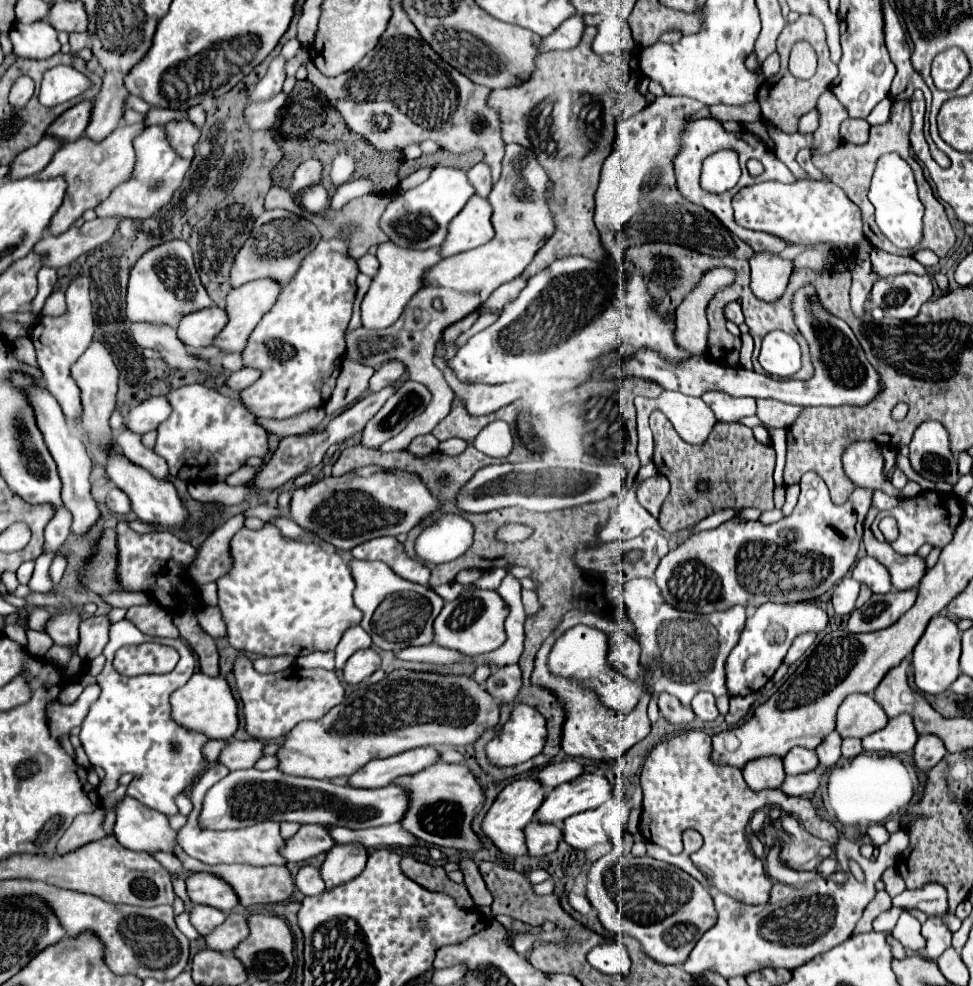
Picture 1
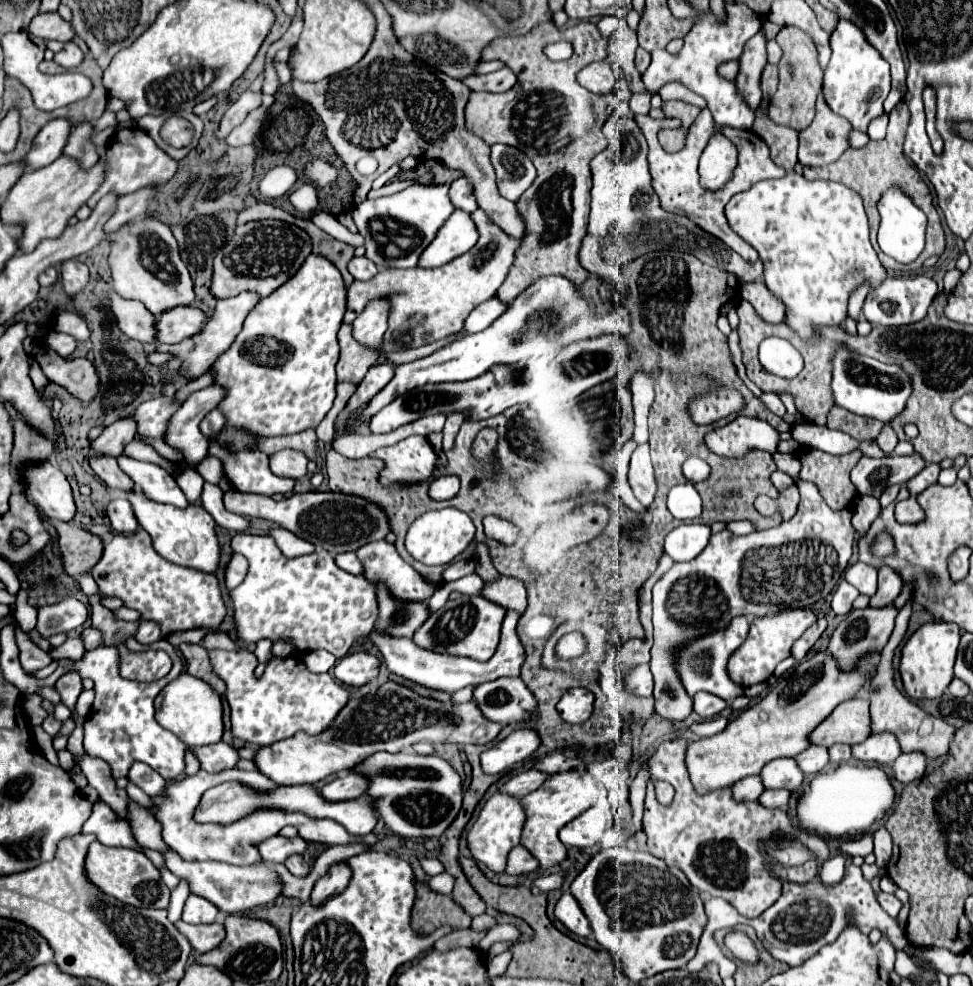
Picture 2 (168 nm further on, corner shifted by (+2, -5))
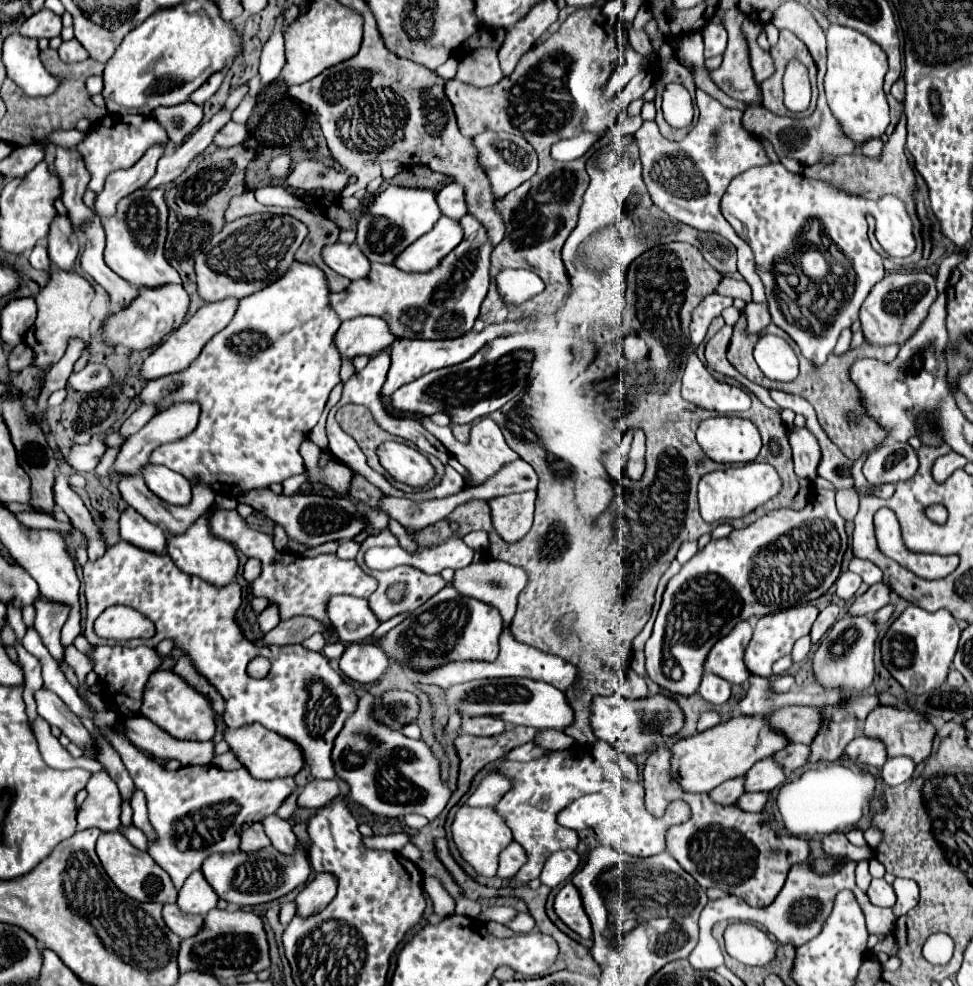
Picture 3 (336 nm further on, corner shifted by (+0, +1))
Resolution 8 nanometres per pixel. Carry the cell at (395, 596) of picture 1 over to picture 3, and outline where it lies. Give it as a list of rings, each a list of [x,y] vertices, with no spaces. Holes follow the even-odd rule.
[[[340,541],[340,545],[338,545],[338,555],[340,555],[342,559],[354,559],[356,553],[358,553],[358,549],[360,549],[360,545],[354,543],[354,541]]]

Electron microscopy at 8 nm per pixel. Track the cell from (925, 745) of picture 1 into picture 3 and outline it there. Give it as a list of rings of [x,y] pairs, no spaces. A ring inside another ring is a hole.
[[[896,757],[896,759],[888,759],[882,767],[882,781],[886,785],[900,785],[904,781],[908,781],[914,773],[914,763],[908,757]]]

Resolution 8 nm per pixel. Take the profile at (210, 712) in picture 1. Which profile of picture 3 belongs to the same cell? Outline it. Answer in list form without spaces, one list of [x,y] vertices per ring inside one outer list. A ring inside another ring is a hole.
[[[156,671],[150,675],[144,695],[142,695],[142,707],[140,713],[148,717],[152,723],[156,723],[162,731],[172,735],[174,739],[184,739],[184,741],[210,741],[214,737],[214,711],[200,695],[198,691],[192,691],[178,675],[172,671]]]

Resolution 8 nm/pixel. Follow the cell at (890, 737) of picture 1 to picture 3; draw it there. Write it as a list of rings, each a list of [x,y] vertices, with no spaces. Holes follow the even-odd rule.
[[[856,737],[848,743],[846,747],[846,757],[854,763],[860,765],[870,765],[880,769],[886,763],[886,751],[884,745],[878,739],[870,739],[870,737]]]

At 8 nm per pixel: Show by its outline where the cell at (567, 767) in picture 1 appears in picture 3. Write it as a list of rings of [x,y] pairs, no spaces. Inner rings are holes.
[[[486,775],[464,805],[494,807],[494,803],[500,801],[500,795],[504,795],[504,791],[508,791],[508,779],[504,779],[502,775]]]

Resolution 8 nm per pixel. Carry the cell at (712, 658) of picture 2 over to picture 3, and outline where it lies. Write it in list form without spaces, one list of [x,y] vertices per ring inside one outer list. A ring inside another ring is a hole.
[[[748,621],[738,623],[724,639],[720,639],[708,659],[706,659],[706,671],[712,671],[714,675],[720,675],[722,679],[742,685],[748,677],[750,671],[744,665],[744,651],[750,643],[752,637],[752,627]]]

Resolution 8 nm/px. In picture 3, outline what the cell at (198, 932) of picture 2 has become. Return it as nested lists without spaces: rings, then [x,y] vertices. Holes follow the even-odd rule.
[[[164,905],[162,919],[168,925],[168,929],[176,933],[180,939],[186,939],[188,935],[196,935],[196,931],[200,931],[204,923],[200,915],[186,915],[178,909],[178,905]]]

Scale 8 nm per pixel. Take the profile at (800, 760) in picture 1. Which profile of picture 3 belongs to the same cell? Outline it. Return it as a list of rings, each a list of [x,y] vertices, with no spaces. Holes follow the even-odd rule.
[[[772,757],[762,759],[744,775],[744,791],[772,791],[786,783],[786,771],[772,761]]]

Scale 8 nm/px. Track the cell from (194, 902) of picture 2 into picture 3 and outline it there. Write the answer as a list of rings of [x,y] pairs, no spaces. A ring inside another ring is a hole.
[[[194,871],[182,889],[178,891],[178,907],[184,913],[196,913],[196,915],[206,915],[210,909],[214,909],[218,903],[218,895],[214,889],[208,885],[206,877],[202,871]]]

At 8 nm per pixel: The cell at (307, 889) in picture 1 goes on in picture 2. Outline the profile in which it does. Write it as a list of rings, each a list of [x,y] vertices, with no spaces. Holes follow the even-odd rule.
[[[290,857],[290,861],[286,861],[284,865],[286,865],[288,871],[290,871],[292,875],[296,875],[296,877],[306,877],[306,875],[312,871],[312,867],[310,867],[302,857]]]

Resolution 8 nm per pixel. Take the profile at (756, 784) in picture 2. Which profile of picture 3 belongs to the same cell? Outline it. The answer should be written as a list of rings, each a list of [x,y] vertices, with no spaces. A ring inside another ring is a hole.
[[[730,779],[728,783],[722,783],[720,787],[712,789],[708,795],[712,797],[714,803],[720,805],[734,805],[736,799],[740,797],[740,793],[744,793],[744,779]]]

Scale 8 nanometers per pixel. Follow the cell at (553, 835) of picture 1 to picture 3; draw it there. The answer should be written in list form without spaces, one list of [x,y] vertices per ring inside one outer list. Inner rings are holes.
[[[512,841],[502,853],[500,853],[500,867],[498,867],[498,873],[496,877],[500,879],[512,879],[516,875],[516,871],[526,863],[526,855],[524,855],[524,849]]]

